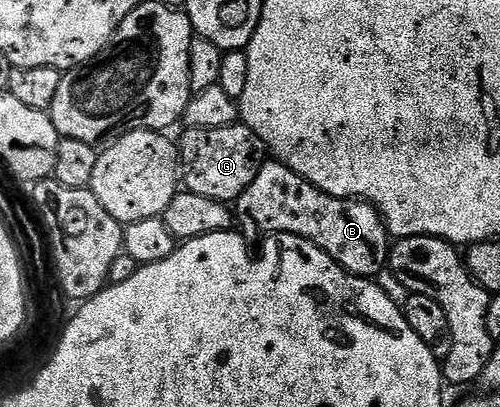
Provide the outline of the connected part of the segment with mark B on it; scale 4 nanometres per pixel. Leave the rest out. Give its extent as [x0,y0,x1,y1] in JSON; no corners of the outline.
[235,158,391,278]

